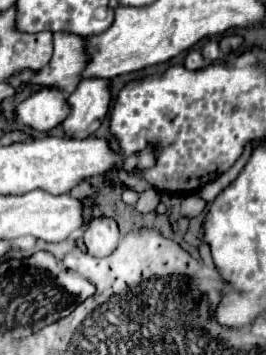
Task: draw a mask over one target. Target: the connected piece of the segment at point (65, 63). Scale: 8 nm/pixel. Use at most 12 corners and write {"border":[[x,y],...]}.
{"border":[[54,34],[54,56],[32,84],[70,94],[86,66],[76,34]]}

